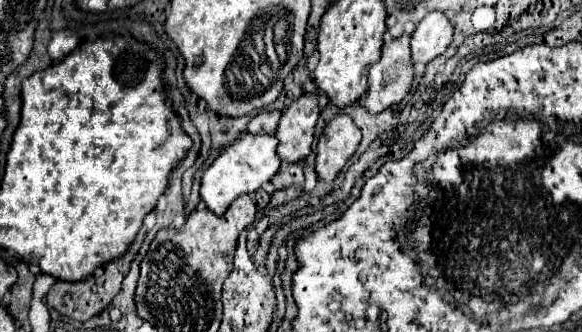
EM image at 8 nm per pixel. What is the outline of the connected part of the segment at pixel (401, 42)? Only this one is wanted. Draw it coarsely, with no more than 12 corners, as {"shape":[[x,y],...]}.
{"shape":[[409,34],[383,44],[363,102],[371,114],[411,90]]}

